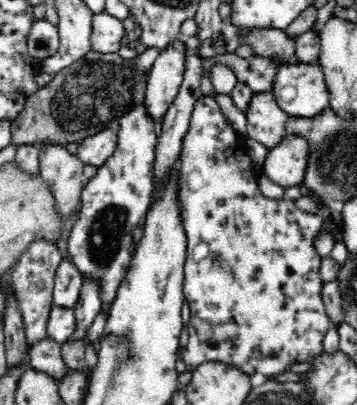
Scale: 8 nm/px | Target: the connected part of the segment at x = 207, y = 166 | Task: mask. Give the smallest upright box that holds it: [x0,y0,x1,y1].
[177,96,337,377]

